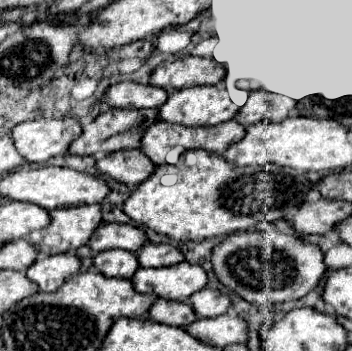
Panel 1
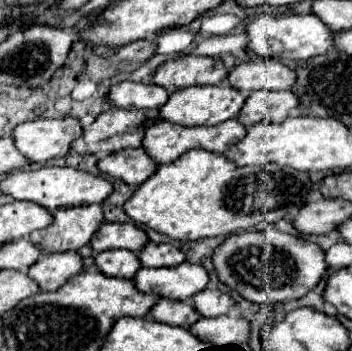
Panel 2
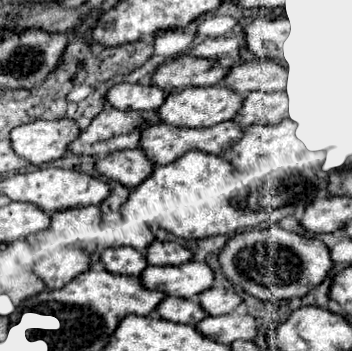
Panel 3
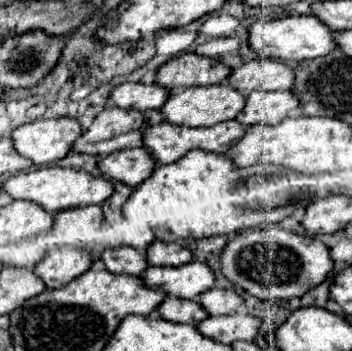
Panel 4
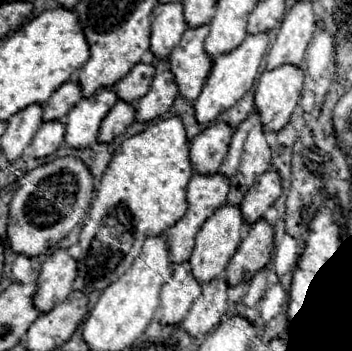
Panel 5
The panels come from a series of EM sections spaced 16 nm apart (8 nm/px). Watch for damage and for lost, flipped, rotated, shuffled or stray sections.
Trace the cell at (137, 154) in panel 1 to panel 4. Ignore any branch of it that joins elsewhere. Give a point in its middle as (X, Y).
(133, 166)

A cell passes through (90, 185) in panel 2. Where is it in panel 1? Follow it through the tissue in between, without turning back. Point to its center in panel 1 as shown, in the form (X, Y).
(52, 188)

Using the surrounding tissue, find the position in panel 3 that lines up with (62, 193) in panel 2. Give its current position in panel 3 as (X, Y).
(57, 195)

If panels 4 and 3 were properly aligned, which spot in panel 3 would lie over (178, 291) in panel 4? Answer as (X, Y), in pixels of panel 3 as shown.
(179, 290)

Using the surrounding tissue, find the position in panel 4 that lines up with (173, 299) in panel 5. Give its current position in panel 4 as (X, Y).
(275, 108)

